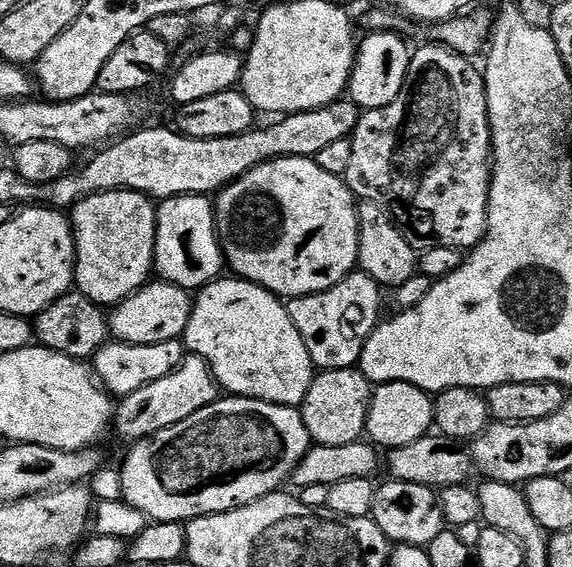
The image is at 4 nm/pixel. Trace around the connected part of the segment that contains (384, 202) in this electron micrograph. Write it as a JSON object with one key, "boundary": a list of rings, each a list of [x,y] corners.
{"boundary":[[[429,45],[415,50],[410,56],[408,73],[404,77],[404,90],[392,101],[392,105],[384,105],[380,109],[362,111],[358,116],[358,124],[350,136],[352,145],[352,161],[348,161],[348,169],[344,176],[346,186],[354,192],[359,200],[370,199],[385,207],[394,224],[402,230],[402,235],[416,249],[427,247],[456,247],[472,249],[486,233],[486,209],[490,196],[490,173],[492,170],[492,152],[490,150],[490,122],[486,108],[486,80],[483,72],[473,67],[467,56],[459,55],[449,47]]]}

